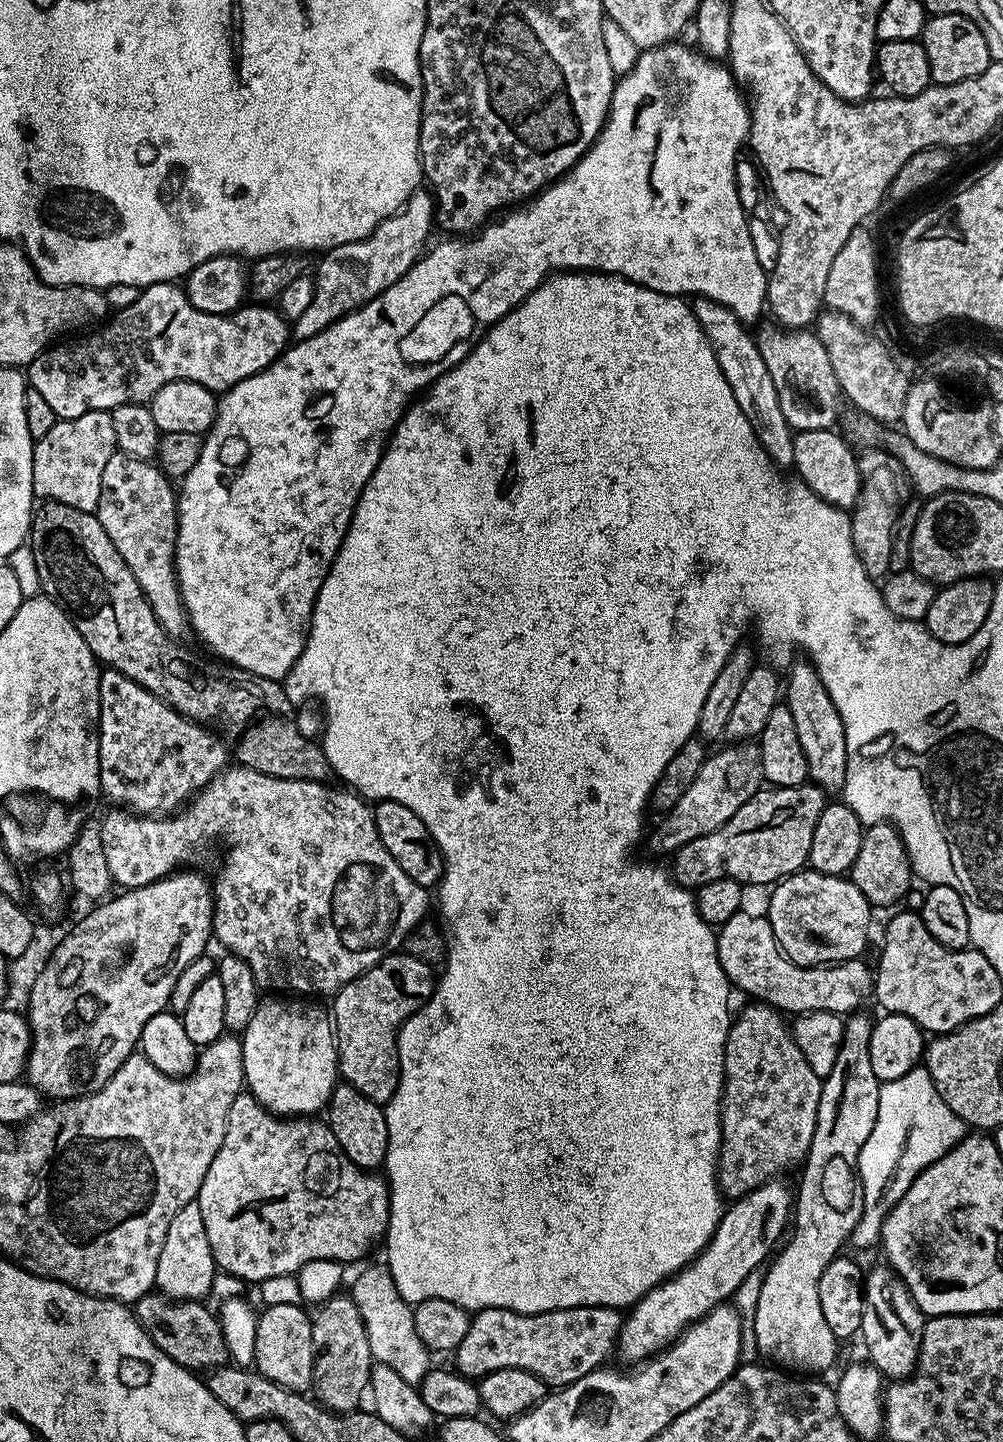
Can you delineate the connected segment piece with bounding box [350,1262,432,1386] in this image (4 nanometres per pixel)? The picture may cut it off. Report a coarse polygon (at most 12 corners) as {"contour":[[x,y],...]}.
{"contour":[[380,1262],[350,1295],[373,1359],[418,1386],[432,1354]]}

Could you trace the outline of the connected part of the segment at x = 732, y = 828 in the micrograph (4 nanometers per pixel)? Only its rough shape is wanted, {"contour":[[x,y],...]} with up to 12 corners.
{"contour":[[761,787],[675,852],[675,883],[775,885],[808,864],[825,792]]}

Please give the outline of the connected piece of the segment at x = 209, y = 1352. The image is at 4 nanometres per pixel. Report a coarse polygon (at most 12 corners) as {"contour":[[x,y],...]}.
{"contour":[[149,1294],[136,1320],[184,1368],[229,1363],[217,1313]]}

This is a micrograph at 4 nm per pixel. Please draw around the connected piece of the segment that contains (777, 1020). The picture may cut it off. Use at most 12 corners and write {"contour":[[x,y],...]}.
{"contour":[[777,1009],[728,1029],[718,1179],[803,1165],[822,1094]]}

